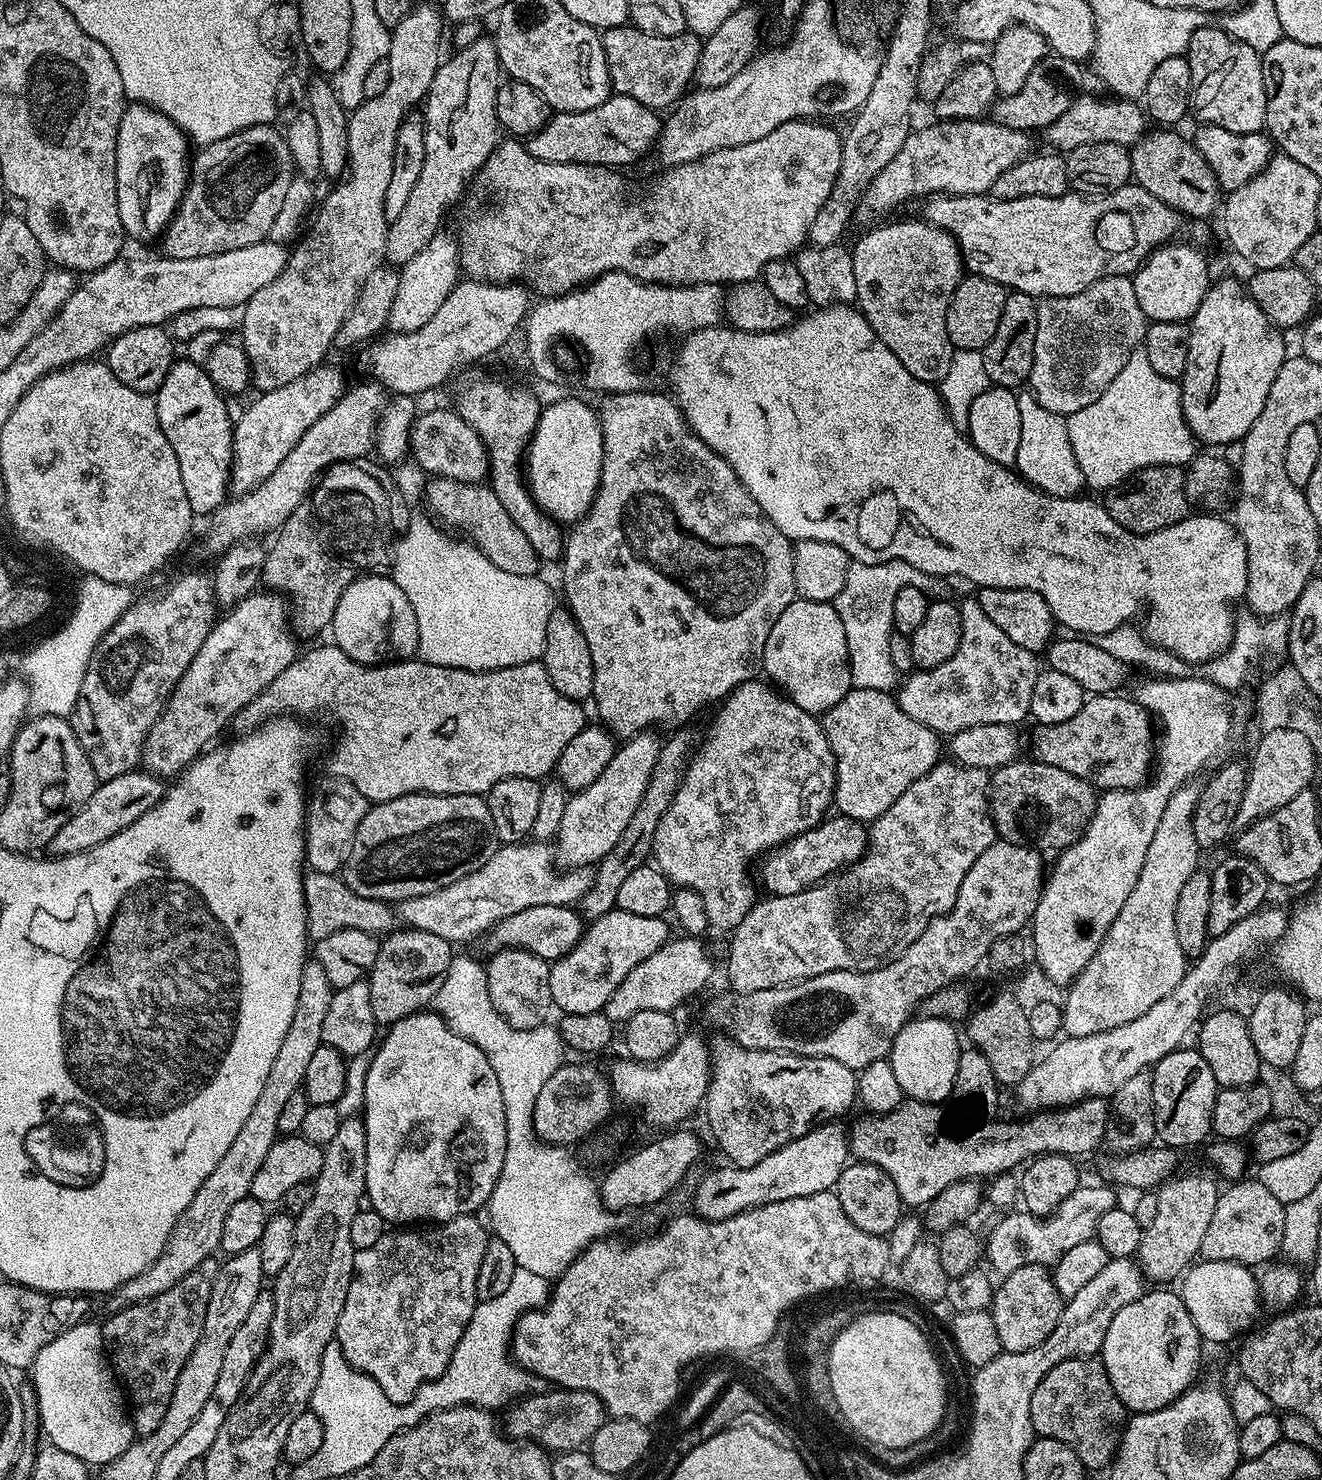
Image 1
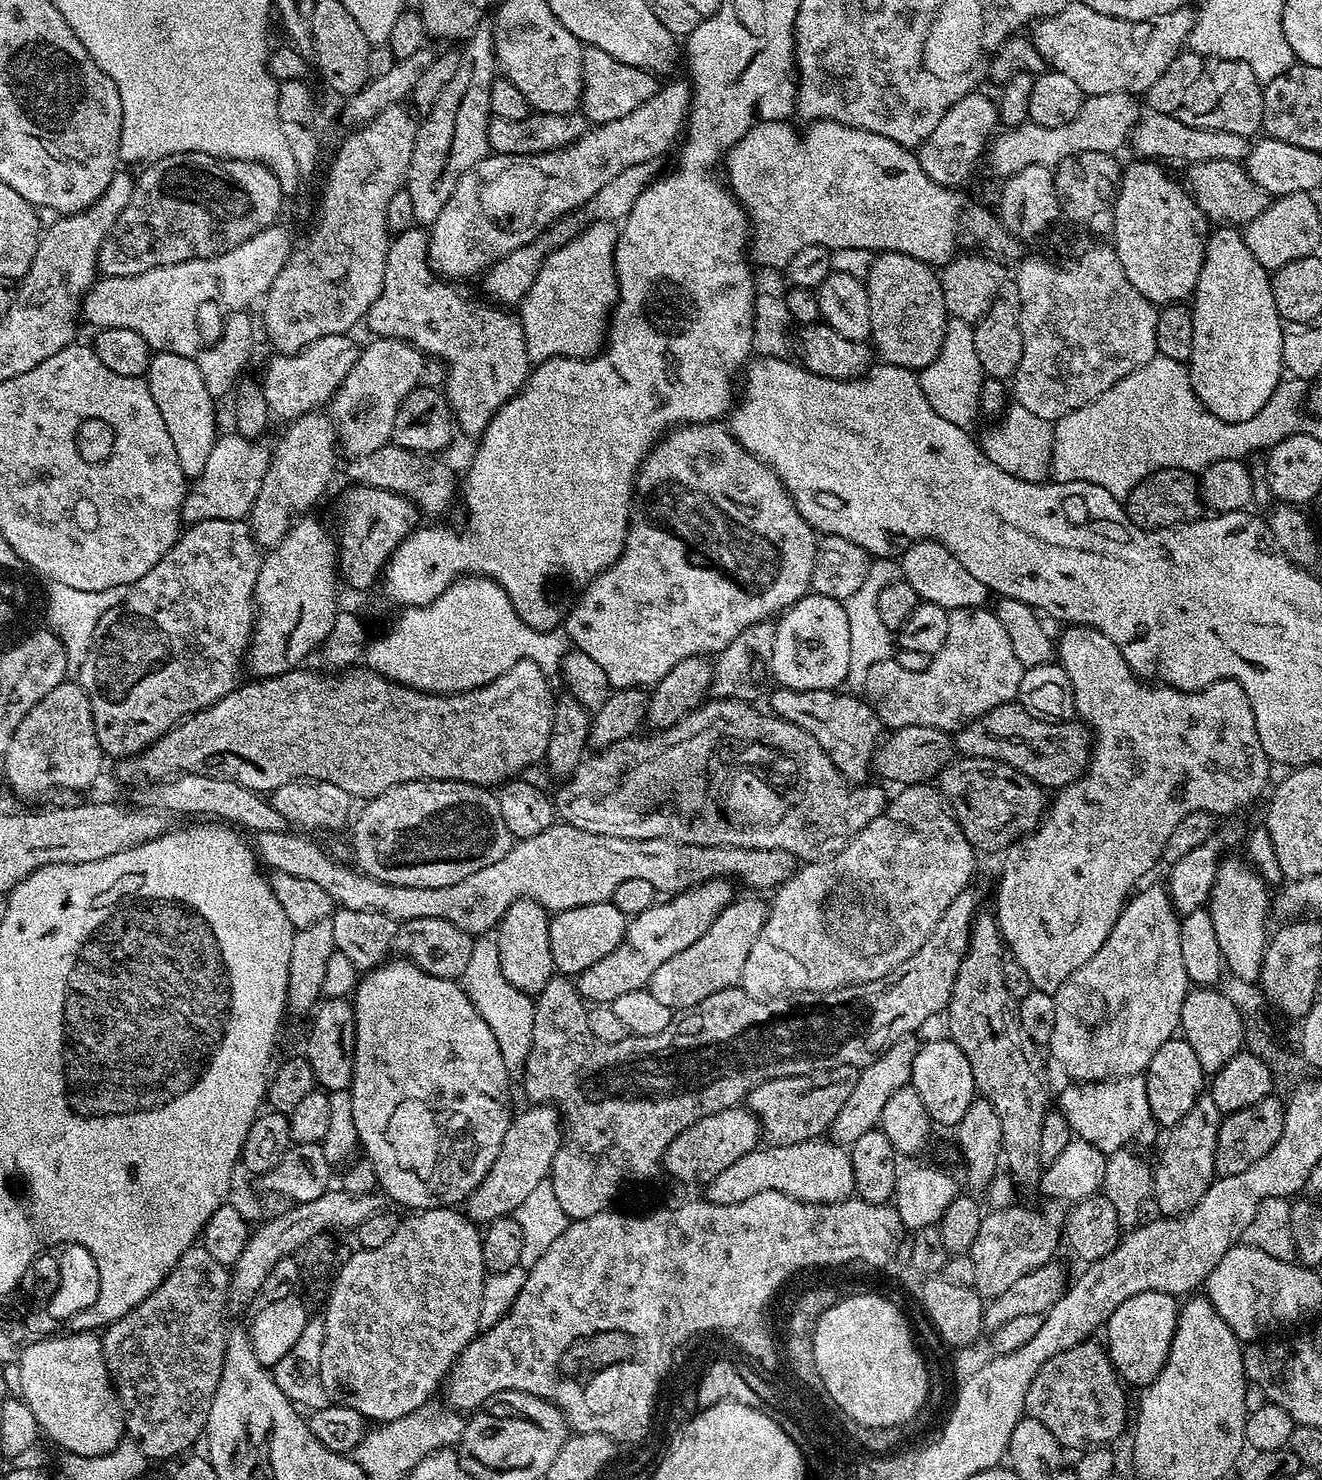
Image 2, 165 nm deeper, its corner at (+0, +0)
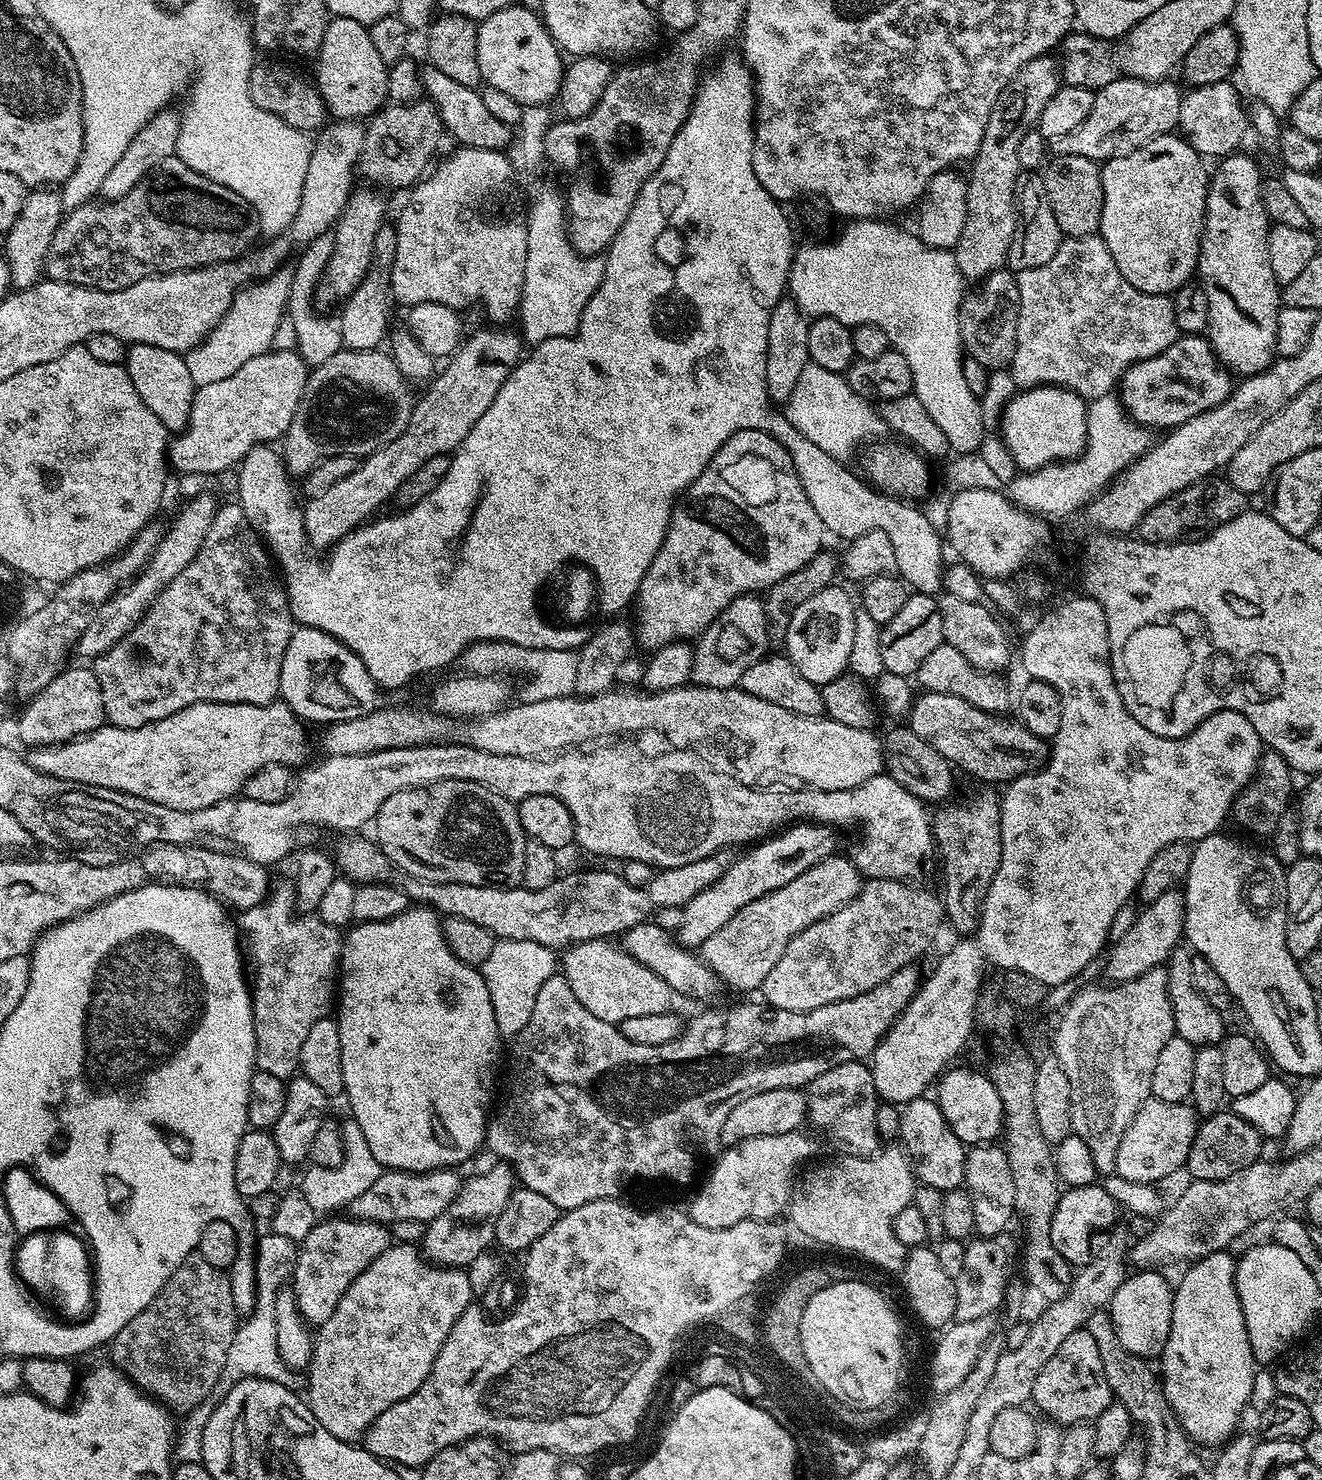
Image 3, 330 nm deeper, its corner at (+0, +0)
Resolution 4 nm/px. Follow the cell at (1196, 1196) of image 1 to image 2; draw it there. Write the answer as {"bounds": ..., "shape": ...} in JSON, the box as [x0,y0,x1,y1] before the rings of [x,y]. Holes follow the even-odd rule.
{"bounds":[1152,1094,1221,1217],"shape":[[[1201,1094],[1194,1106],[1190,1106],[1186,1118],[1167,1129],[1165,1136],[1168,1137],[1164,1140],[1160,1161],[1155,1161],[1152,1173],[1152,1197],[1157,1200],[1161,1217],[1182,1216],[1189,1212],[1216,1179],[1216,1147],[1221,1119],[1214,1098],[1210,1094]]]}

